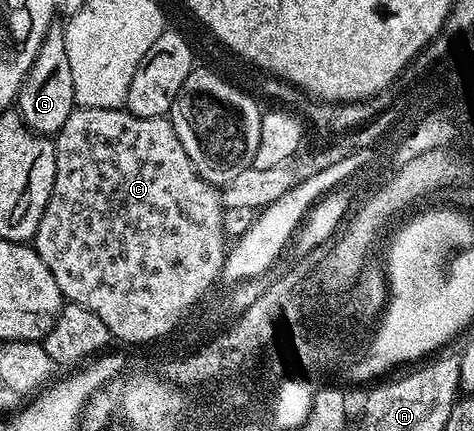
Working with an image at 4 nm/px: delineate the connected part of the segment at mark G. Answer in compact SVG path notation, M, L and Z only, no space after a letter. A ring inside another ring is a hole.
M53 24L46 32L42 44L38 48L38 56L26 76L20 92L16 96L20 119L36 134L55 136L62 124L70 117L70 112L77 109L74 100L74 76L70 73L70 56L66 56L66 40L64 26Z

